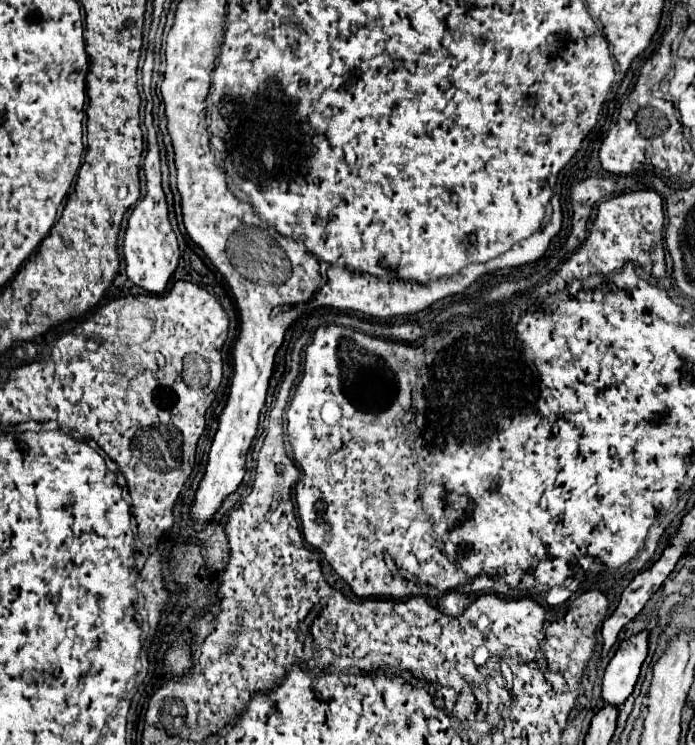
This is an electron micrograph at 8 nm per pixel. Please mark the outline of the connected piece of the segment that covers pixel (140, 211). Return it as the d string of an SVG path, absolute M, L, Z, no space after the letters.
M152 48L148 49L147 59L143 65L142 84L145 94L145 119L144 124L147 129L147 157L145 157L145 179L147 179L147 195L143 201L139 201L127 221L127 229L125 229L125 237L123 237L123 255L125 255L125 263L127 263L127 277L143 287L149 293L163 293L173 271L177 269L179 263L179 245L177 245L177 237L171 229L169 223L169 213L167 213L167 201L165 201L165 193L161 187L161 163L160 149L157 143L156 129L153 120L153 100L151 95L151 81L154 68L154 53Z

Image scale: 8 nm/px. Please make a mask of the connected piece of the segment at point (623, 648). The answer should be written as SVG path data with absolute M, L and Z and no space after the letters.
M647 631L621 641L615 657L609 661L603 675L601 697L607 705L621 707L633 693L641 665L647 657Z

